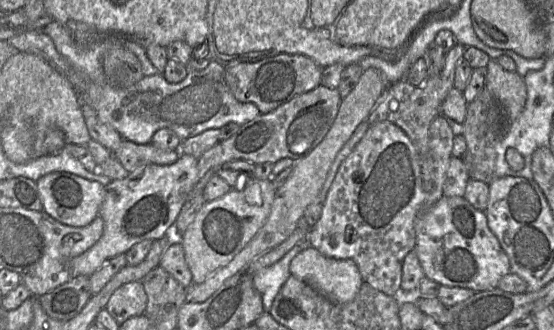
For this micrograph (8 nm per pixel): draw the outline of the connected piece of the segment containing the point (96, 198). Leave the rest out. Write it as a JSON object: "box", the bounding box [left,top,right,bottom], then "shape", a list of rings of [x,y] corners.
{"box":[37,171,106,227],"shape":[[[65,171],[46,174],[37,180],[37,186],[43,210],[59,222],[73,227],[90,224],[98,216],[106,195],[103,184]]]}

